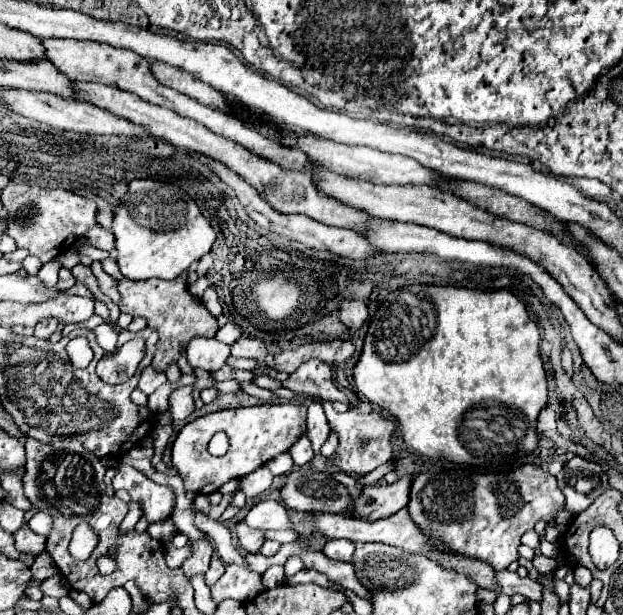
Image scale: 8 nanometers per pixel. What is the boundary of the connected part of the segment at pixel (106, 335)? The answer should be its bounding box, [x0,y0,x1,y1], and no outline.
[93,323,118,353]

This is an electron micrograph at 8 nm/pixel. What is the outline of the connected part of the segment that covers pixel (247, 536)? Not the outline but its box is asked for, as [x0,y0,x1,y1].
[237,523,265,553]

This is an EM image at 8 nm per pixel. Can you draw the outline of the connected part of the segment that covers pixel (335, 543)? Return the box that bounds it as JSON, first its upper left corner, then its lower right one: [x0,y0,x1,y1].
[323,539,355,561]

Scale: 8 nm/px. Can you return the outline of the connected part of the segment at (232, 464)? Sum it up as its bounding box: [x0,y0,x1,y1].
[171,403,307,495]

